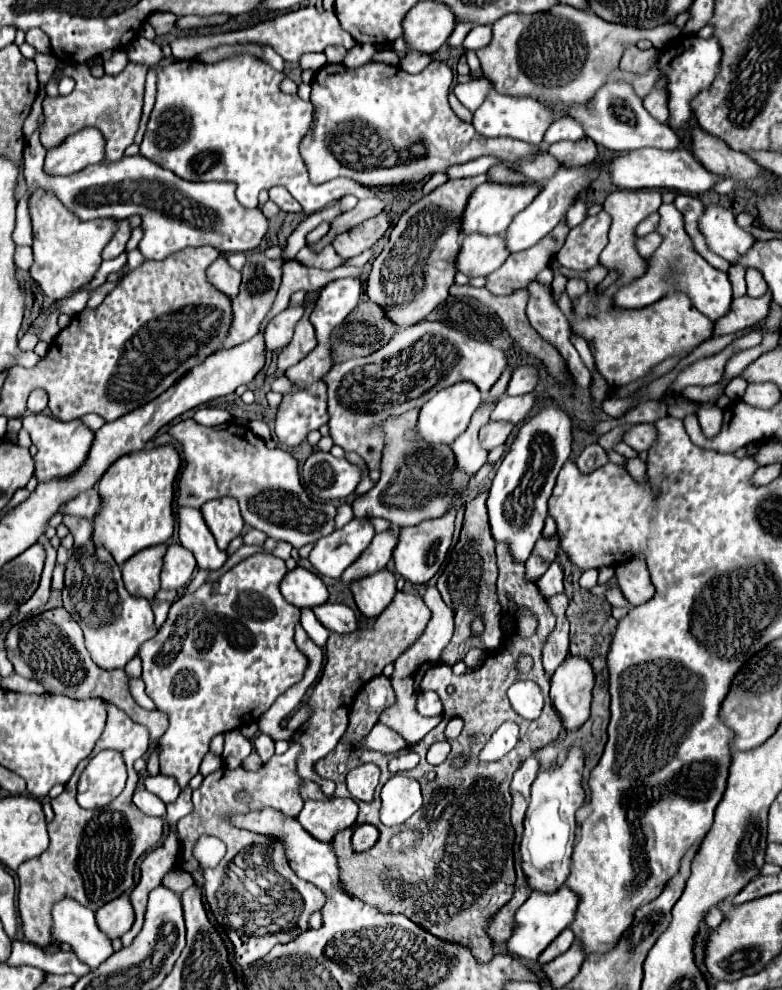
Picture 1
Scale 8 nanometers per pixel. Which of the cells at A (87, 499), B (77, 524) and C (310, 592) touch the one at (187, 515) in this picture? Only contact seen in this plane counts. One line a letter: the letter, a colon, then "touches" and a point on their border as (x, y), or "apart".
A: apart
B: apart
C: apart

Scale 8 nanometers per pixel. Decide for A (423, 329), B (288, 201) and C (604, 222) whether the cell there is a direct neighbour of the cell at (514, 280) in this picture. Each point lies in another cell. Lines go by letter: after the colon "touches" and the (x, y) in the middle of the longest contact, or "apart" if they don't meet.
A: apart
B: apart
C: touches (563, 243)

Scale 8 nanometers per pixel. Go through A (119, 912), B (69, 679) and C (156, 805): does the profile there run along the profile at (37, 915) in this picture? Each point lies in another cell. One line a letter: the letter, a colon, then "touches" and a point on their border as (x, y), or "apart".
A: touches (110, 900)
B: touches (132, 719)
C: touches (139, 809)

